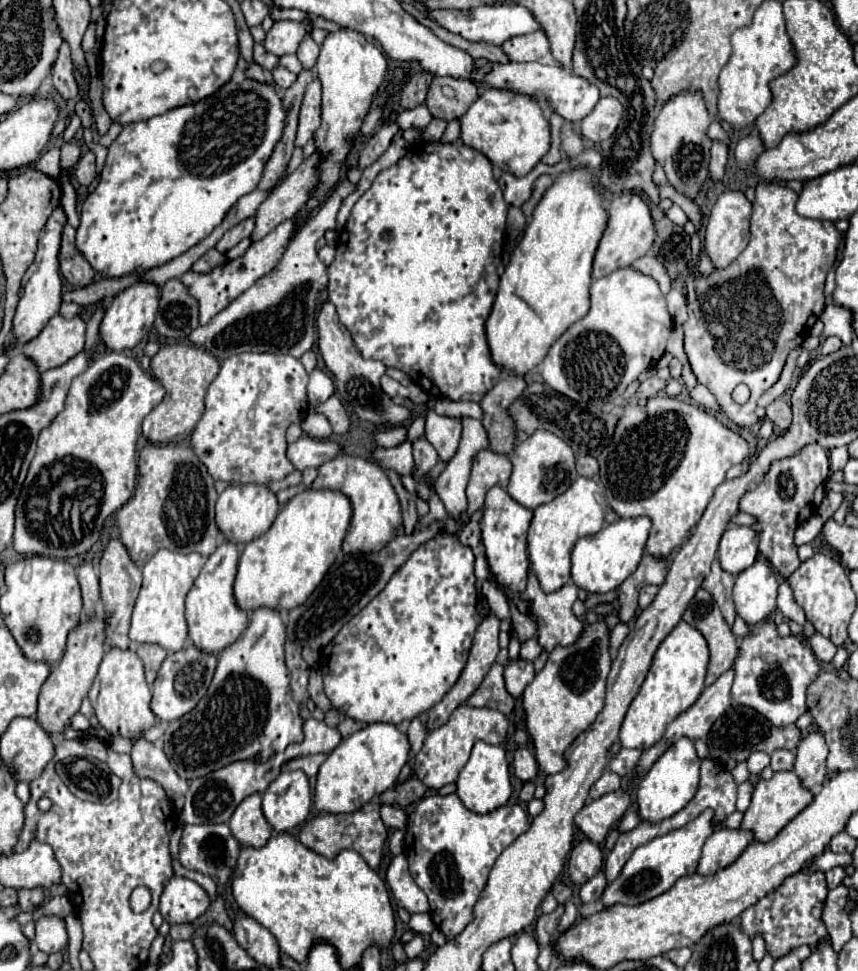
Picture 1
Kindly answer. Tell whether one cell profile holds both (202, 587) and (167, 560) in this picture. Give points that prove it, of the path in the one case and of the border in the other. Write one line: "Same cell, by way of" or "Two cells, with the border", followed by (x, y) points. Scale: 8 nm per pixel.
Two cells, with the border (189, 642), (185, 602), (195, 578), (203, 569), (205, 560)

